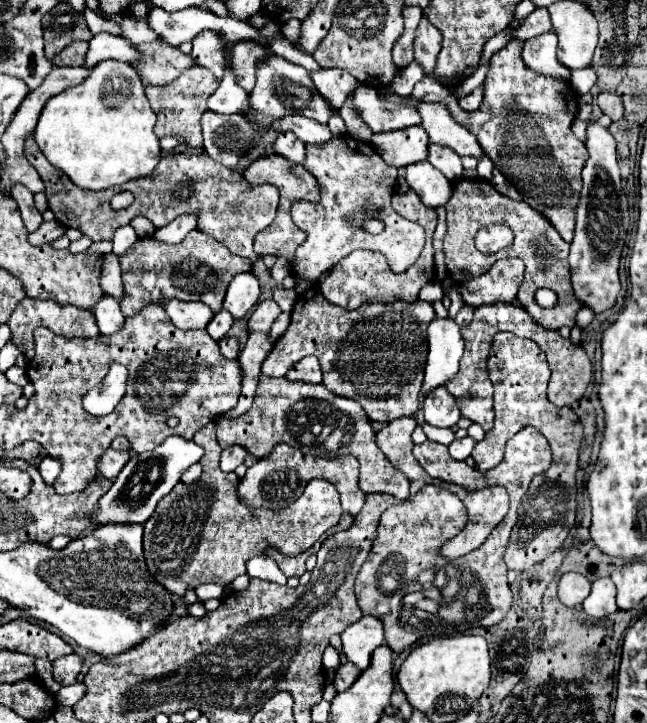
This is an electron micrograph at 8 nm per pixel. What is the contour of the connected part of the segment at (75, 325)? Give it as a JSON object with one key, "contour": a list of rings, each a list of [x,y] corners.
{"contour":[[[24,298],[18,308],[12,312],[10,320],[8,320],[8,328],[12,332],[12,342],[20,348],[22,354],[26,354],[28,358],[34,356],[34,340],[32,340],[32,332],[38,326],[46,326],[52,332],[64,332],[64,336],[78,336],[78,338],[94,338],[98,336],[98,326],[96,320],[92,316],[90,310],[78,308],[78,306],[60,306],[52,300],[34,300],[34,298]]]}

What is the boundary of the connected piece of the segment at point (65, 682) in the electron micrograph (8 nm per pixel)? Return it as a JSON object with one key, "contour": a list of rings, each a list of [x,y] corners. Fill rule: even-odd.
{"contour":[[[68,654],[64,658],[58,658],[52,666],[52,674],[54,674],[54,680],[60,682],[62,686],[70,686],[78,680],[78,674],[80,674],[80,668],[82,668],[84,660],[78,656],[78,654]]]}

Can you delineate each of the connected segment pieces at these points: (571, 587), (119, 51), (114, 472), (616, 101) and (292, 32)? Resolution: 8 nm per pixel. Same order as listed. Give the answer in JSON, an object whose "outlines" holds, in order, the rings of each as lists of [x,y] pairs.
{"outlines":[[[[568,572],[560,576],[558,598],[566,606],[580,606],[588,598],[588,592],[590,592],[590,582],[586,576],[576,572]]],[[[96,34],[90,40],[90,48],[86,54],[86,68],[94,68],[98,62],[104,60],[122,60],[122,62],[134,62],[140,58],[140,54],[130,46],[130,42],[122,36],[112,36],[112,34]]],[[[108,448],[104,452],[104,456],[100,456],[100,464],[98,464],[98,472],[104,478],[116,478],[120,474],[120,470],[126,466],[126,462],[130,460],[128,452],[118,452]]],[[[602,92],[602,94],[596,98],[596,102],[598,102],[600,110],[602,110],[606,116],[610,116],[612,122],[616,122],[616,120],[622,118],[622,100],[620,100],[616,94],[612,94],[612,92]]],[[[288,20],[288,22],[282,26],[284,36],[286,36],[290,42],[294,42],[294,44],[296,44],[296,40],[300,42],[300,26],[296,26],[296,24],[300,24],[300,22],[298,22],[298,20]]]]}

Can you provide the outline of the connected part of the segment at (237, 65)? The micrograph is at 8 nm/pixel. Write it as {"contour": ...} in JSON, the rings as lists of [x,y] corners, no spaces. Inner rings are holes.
{"contour":[[[240,42],[234,44],[230,54],[230,68],[236,76],[236,82],[246,90],[252,92],[256,82],[256,60],[268,56],[266,48],[254,42]]]}

